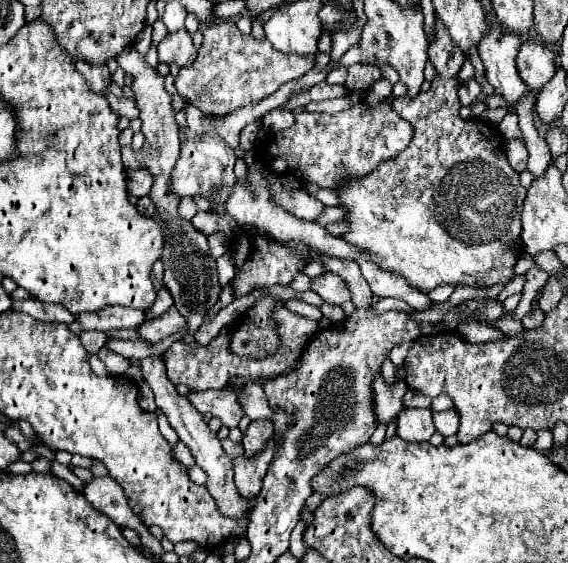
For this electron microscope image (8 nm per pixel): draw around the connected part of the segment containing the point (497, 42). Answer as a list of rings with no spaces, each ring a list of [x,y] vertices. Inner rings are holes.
[[[492,24],[484,34],[484,40],[478,44],[488,82],[494,86],[496,94],[502,94],[508,100],[512,108],[520,96],[530,92],[516,70],[516,54],[520,46],[520,36],[504,30],[500,24]]]

